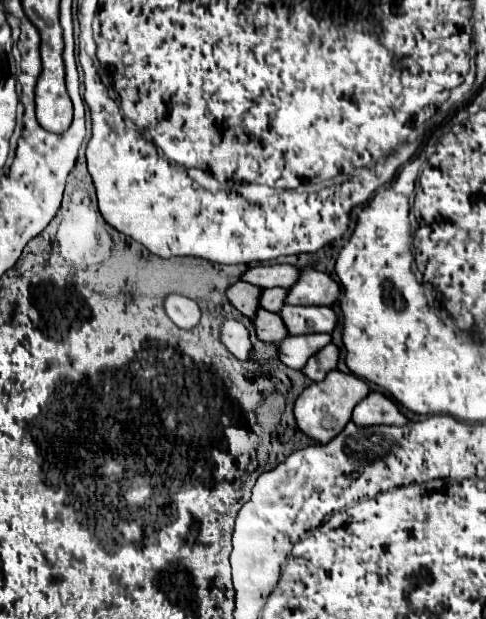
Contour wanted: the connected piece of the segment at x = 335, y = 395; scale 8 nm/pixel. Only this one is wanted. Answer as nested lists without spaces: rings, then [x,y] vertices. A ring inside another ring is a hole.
[[[331,370],[323,382],[315,382],[307,386],[295,400],[293,414],[299,430],[303,430],[307,436],[323,444],[329,442],[345,428],[345,424],[351,420],[353,408],[361,402],[361,398],[365,398],[367,392],[369,392],[369,386],[361,378],[353,374],[343,374],[339,370]]]

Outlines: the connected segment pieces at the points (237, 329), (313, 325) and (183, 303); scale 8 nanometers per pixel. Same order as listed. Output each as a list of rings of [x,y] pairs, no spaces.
[[[225,320],[221,324],[221,342],[229,348],[229,352],[241,360],[249,360],[251,358],[251,342],[249,342],[249,332],[247,328],[237,322],[237,320]]]
[[[283,306],[279,310],[283,324],[291,336],[295,334],[313,334],[313,332],[327,332],[331,334],[335,328],[335,312],[327,306]]]
[[[167,294],[163,300],[163,308],[165,308],[167,316],[183,330],[189,330],[199,324],[201,310],[199,310],[197,302],[191,298],[185,298],[179,294]]]

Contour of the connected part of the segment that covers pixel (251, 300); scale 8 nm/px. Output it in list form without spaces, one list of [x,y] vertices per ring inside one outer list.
[[[235,282],[227,288],[227,300],[247,318],[253,318],[255,310],[259,308],[259,294],[261,288],[247,282]]]

